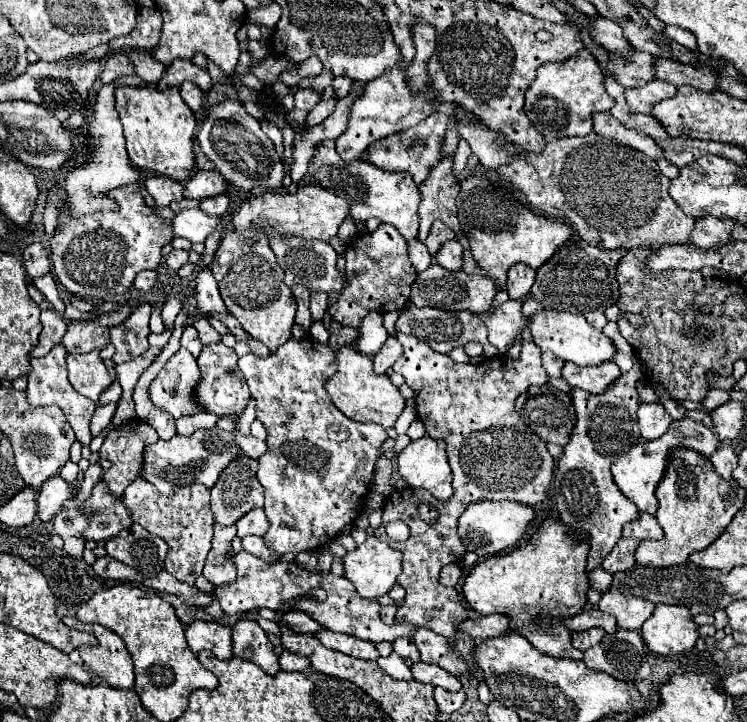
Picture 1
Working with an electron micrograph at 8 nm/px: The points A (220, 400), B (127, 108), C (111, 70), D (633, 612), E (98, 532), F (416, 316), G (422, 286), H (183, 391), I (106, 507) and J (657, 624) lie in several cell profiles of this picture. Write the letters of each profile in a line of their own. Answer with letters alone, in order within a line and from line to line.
A
B
C
D
E I
F
G
H
J

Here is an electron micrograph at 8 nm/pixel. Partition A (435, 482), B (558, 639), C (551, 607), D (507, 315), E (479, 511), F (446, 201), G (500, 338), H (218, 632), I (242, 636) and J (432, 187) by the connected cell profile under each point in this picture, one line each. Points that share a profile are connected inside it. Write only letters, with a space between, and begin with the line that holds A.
A
B C
D G
E
F J
H
I

